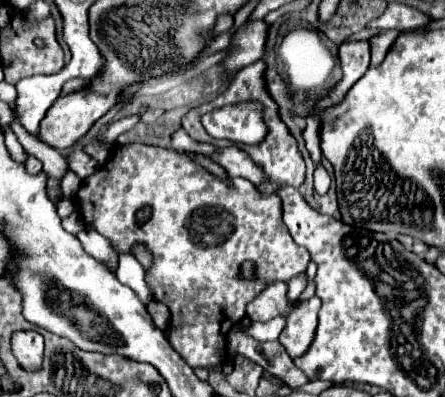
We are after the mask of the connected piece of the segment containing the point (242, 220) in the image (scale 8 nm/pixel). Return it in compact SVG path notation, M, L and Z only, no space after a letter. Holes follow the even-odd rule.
M131 142L115 146L111 160L81 180L77 190L77 206L85 226L111 240L117 254L131 254L135 246L145 246L151 252L153 262L145 272L145 282L153 298L167 304L171 312L167 340L191 368L223 364L229 330L239 322L239 316L229 316L231 306L241 306L243 318L247 304L257 298L267 284L289 282L303 274L309 264L309 252L293 242L283 224L279 196L259 196L255 186L245 178L233 178L233 184L235 186L229 188L185 154ZM243 262L255 264L253 278L240 276Z

